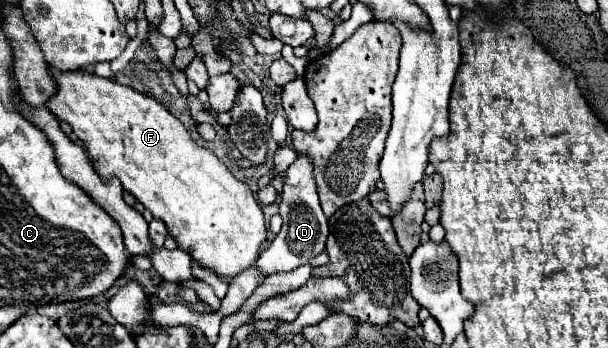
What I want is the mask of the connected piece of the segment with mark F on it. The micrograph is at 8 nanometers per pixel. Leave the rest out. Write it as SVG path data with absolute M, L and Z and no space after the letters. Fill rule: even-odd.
M53 69L53 77L57 77L57 97L53 97L47 107L59 121L71 125L73 133L83 141L85 153L89 155L97 173L105 181L109 177L119 177L125 191L141 201L155 219L165 221L169 235L175 237L179 247L199 265L215 271L223 281L231 283L241 271L255 265L259 249L267 239L261 207L257 205L251 189L237 181L209 149L197 145L177 117L173 117L153 97L147 97L127 85L119 85L113 79L97 77L89 71L61 73Z

